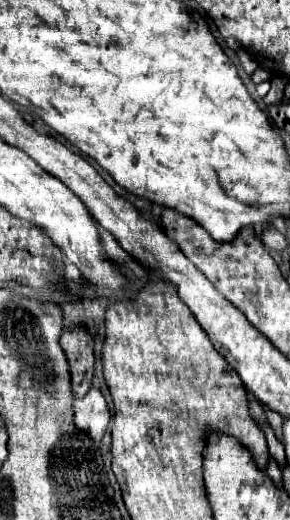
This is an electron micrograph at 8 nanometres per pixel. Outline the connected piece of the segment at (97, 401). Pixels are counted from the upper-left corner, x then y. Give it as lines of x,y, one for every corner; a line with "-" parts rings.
91,388
83,398
75,400
73,410
75,410
75,426
87,430
91,438
101,440
111,420
111,410
101,390

